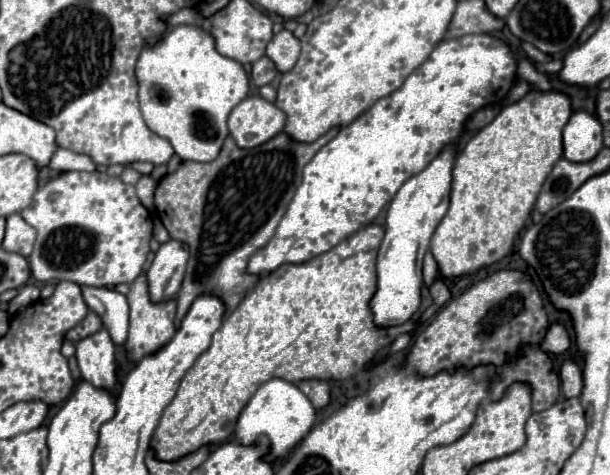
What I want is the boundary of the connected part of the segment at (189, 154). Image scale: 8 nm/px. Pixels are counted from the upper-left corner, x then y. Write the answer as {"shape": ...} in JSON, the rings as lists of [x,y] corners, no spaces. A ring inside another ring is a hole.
{"shape":[[[198,24],[170,26],[154,44],[146,42],[138,56],[136,80],[138,80],[140,110],[146,126],[158,136],[166,138],[182,160],[194,160],[194,162],[210,162],[218,156],[222,142],[228,136],[226,128],[228,114],[232,112],[232,108],[236,108],[236,104],[240,104],[248,96],[248,86],[250,86],[248,74],[242,68],[242,64],[222,56],[216,50],[214,36],[202,30],[202,26]]]}

